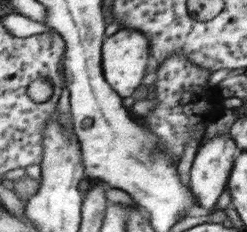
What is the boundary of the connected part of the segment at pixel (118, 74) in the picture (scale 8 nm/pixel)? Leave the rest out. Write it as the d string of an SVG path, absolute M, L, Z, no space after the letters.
M119 29L104 38L104 78L121 96L129 97L145 75L148 41L135 29Z

